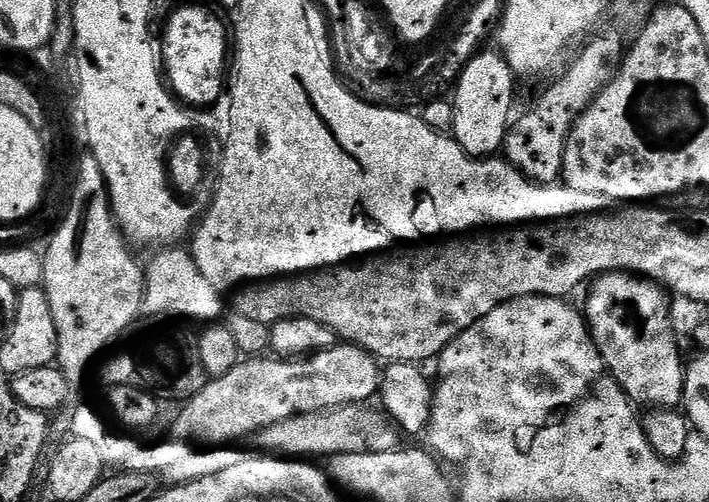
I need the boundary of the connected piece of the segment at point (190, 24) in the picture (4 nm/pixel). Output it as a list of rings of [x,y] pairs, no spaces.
[[[198,8],[192,11],[186,10],[178,16],[176,14],[171,15],[169,19],[172,25],[166,30],[165,36],[163,36],[163,39],[168,41],[167,48],[162,50],[164,70],[172,71],[172,79],[178,84],[178,90],[184,94],[184,97],[188,96],[188,98],[192,98],[192,101],[200,100],[200,102],[212,100],[218,94],[218,89],[224,86],[222,76],[224,74],[224,62],[226,60],[225,40],[222,38],[214,40],[216,28],[212,24],[206,24],[206,14]]]

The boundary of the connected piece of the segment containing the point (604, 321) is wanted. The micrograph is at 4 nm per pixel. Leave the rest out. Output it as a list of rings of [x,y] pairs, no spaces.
[[[610,272],[601,274],[591,281],[590,287],[587,289],[588,301],[582,304],[582,311],[588,321],[588,328],[592,332],[592,341],[596,344],[596,349],[600,351],[600,357],[604,359],[604,367],[607,368],[608,374],[613,376],[620,388],[627,394],[628,399],[633,405],[639,406],[644,410],[676,410],[684,403],[684,378],[686,375],[686,360],[685,357],[680,357],[680,344],[676,341],[676,336],[672,333],[672,308],[668,305],[670,299],[669,293],[665,291],[661,285],[643,279],[635,274],[626,272]]]

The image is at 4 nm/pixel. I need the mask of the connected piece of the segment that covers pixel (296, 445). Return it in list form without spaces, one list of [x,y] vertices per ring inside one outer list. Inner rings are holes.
[[[372,406],[335,408],[332,412],[315,412],[295,416],[286,422],[270,426],[259,433],[260,448],[264,454],[276,458],[312,458],[308,456],[332,456],[339,458],[347,452],[395,452],[397,429],[383,411],[375,412]]]

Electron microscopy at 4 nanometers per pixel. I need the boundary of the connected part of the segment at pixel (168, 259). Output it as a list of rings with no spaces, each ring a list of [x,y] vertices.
[[[164,246],[152,256],[152,261],[146,264],[144,273],[144,307],[143,311],[148,312],[152,318],[183,318],[188,320],[216,320],[224,312],[224,304],[226,308],[225,297],[214,286],[210,286],[210,282],[206,282],[206,274],[202,274],[202,270],[198,270],[198,266],[194,262],[191,251],[184,246]]]

